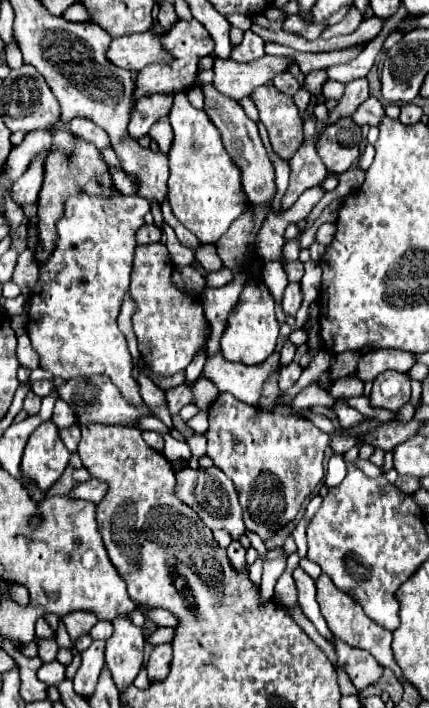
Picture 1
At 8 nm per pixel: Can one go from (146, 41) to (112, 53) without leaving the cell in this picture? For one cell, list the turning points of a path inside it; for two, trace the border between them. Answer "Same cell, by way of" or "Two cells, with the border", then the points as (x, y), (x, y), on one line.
Same cell, by way of (119, 54)

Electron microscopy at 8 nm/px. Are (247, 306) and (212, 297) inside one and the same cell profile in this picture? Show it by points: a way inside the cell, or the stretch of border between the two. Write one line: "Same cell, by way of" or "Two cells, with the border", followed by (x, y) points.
Two cells, with the border (220, 351), (221, 338), (225, 328), (227, 328), (227, 318), (234, 308), (234, 303), (238, 302), (240, 293), (244, 288), (245, 274)

